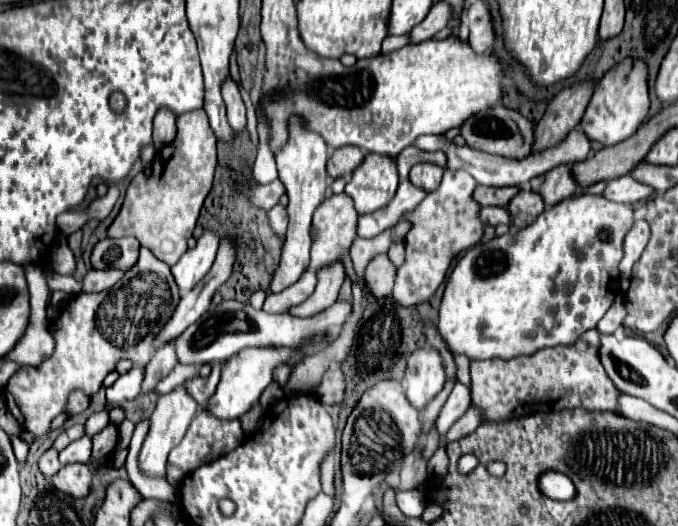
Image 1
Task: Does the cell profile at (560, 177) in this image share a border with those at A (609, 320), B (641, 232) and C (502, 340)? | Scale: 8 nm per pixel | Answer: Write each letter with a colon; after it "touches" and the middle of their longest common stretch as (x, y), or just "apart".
A: apart
B: apart
C: touches (559, 201)

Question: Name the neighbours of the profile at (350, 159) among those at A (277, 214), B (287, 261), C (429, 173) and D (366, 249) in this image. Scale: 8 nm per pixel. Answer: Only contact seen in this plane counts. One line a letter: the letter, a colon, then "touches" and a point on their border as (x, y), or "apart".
A: apart
B: touches (326, 166)
C: apart
D: apart

